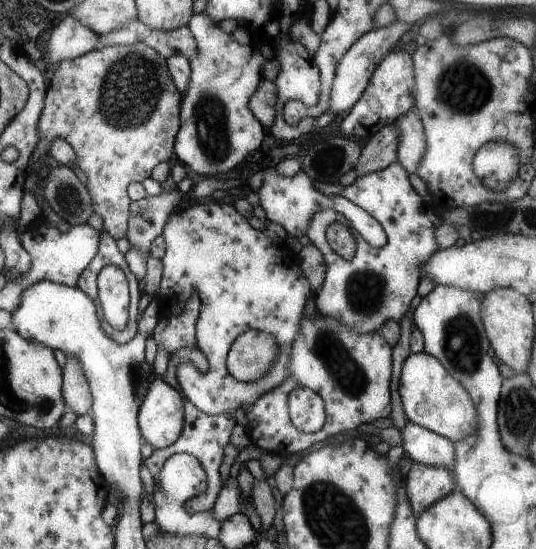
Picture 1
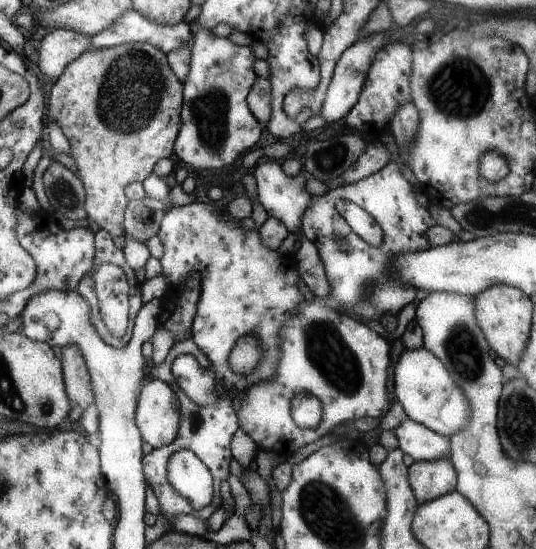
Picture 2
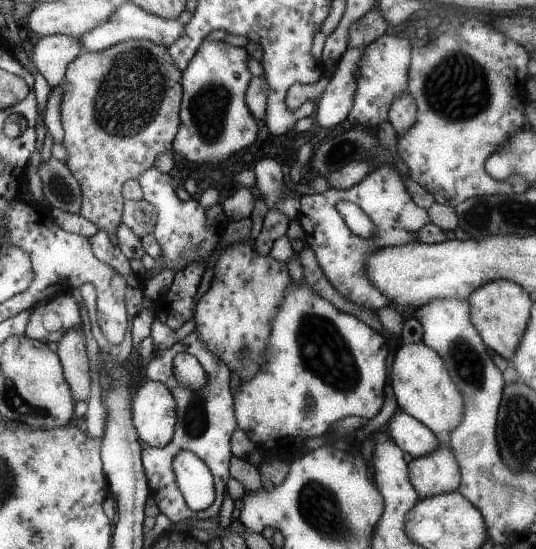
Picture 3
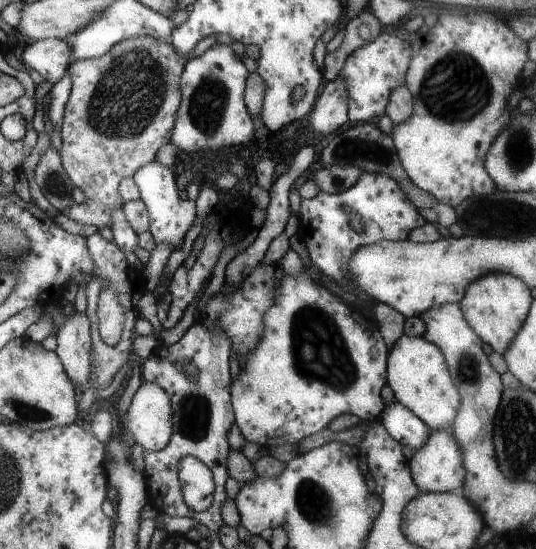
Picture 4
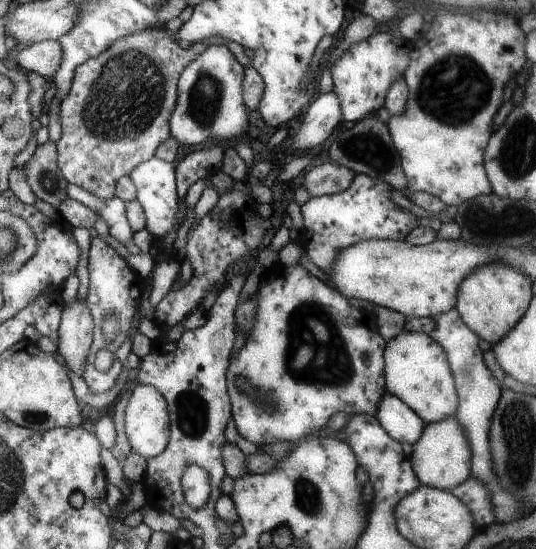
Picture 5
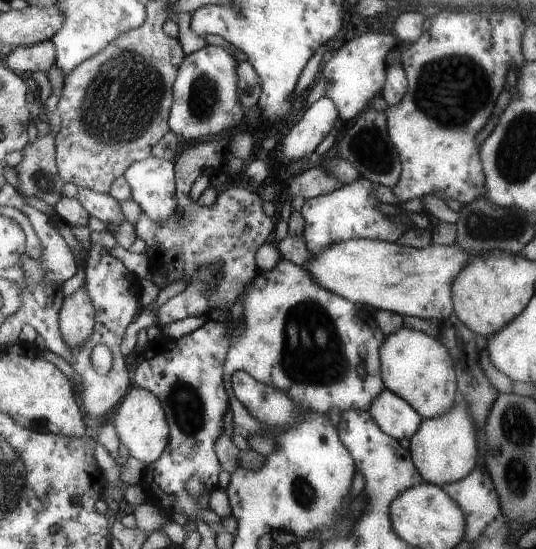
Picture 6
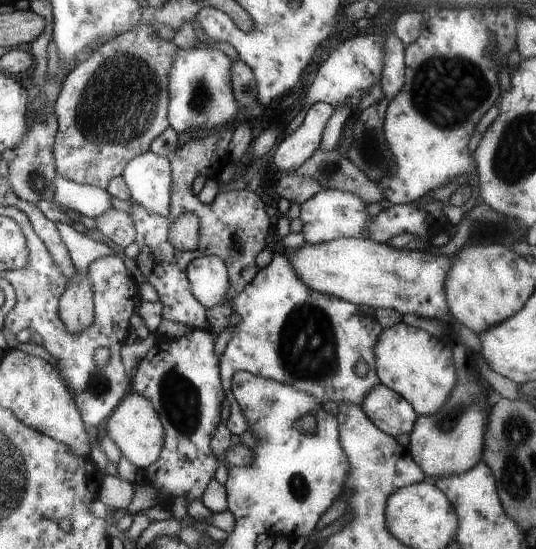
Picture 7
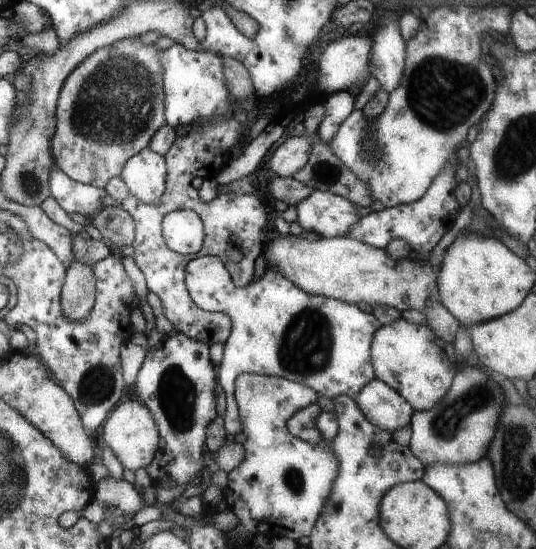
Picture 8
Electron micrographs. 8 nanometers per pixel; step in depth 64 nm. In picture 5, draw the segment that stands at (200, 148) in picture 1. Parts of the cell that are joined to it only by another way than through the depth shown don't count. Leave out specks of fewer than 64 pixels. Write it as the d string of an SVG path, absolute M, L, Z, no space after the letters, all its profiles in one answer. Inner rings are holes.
M211 46L207 48L195 62L191 62L179 82L179 104L177 110L171 118L171 126L173 126L173 136L183 144L183 146L199 146L207 140L215 140L219 138L221 144L231 142L231 138L241 136L247 132L249 126L249 112L247 110L247 102L245 102L245 76L247 76L247 68L235 58L235 54L227 48L227 46Z

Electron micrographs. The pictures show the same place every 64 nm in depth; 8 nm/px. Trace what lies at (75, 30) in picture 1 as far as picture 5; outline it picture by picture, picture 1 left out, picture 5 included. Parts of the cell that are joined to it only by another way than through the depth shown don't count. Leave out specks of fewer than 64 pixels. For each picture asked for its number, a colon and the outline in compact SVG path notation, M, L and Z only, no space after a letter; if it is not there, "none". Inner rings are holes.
2: M71 28L53 30L43 38L39 54L35 56L35 62L39 64L43 74L59 80L65 68L73 60L81 58L85 52L93 50L93 46L95 42L93 42L93 36L89 34L81 34Z
3: M53 34L47 38L41 38L39 44L33 48L31 60L37 66L39 74L45 76L51 88L57 88L65 82L69 64L85 54L83 40L75 36L65 34Z
4: M41 40L29 46L21 60L37 70L45 82L53 82L55 86L63 80L75 56L73 46L67 40Z
5: M47 40L47 42L39 42L39 44L33 44L25 50L21 50L17 54L15 62L21 70L37 72L47 82L53 82L53 78L57 76L61 64L63 64L63 56L65 56L65 52L63 52L61 42Z

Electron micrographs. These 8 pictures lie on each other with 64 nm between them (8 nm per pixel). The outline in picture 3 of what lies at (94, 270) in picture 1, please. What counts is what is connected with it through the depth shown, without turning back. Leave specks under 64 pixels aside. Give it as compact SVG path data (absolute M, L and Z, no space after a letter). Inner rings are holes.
M97 230L97 234L91 238L91 242L93 242L93 250L95 250L95 254L97 254L97 256L99 256L105 264L113 266L115 270L119 270L119 272L121 272L121 274L129 280L127 304L129 304L129 320L131 320L131 328L129 328L129 332L127 332L125 340L123 340L119 346L115 346L115 344L113 344L113 342L105 336L105 332L103 332L103 328L101 328L101 320L99 320L99 296L97 296L97 286L95 286L95 284L85 284L85 288L81 290L81 294L87 298L87 310L89 310L89 320L91 320L91 332L93 332L93 338L97 340L97 344L99 344L101 352L107 352L107 356L117 358L117 364L121 366L121 364L125 364L125 362L129 360L129 356L133 354L133 348L135 348L135 330L133 330L133 324L135 324L135 322L139 322L139 314L145 310L145 308L143 308L143 302L145 302L145 294L143 294L143 290L145 290L145 280L147 280L147 278L137 276L137 274L133 272L133 266L131 266L129 258L123 254L121 246L115 246L115 244L113 244L111 234L109 234L107 230Z

